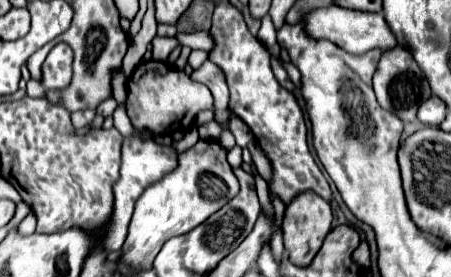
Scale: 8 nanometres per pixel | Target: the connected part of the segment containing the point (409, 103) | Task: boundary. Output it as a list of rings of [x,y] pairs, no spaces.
[[[402,46],[390,48],[390,52],[382,54],[378,68],[374,72],[374,92],[376,92],[378,104],[384,110],[394,112],[402,122],[414,122],[420,102],[428,100],[432,96],[430,86],[422,74],[422,70],[418,68],[418,64],[414,64],[414,58]]]

